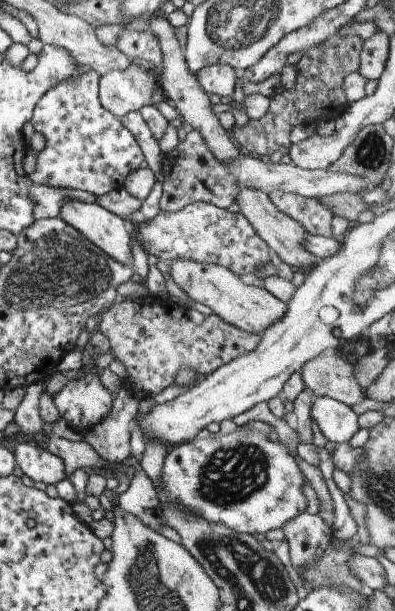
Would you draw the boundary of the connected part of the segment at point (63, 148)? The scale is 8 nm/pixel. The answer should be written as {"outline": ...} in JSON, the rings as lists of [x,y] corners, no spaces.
{"outline":[[[93,69],[90,72],[82,72],[82,75],[75,81],[61,83],[50,88],[35,105],[31,117],[32,126],[35,132],[45,137],[46,143],[36,154],[36,167],[29,175],[33,184],[75,189],[98,197],[119,190],[124,186],[129,173],[142,166],[144,154],[134,134],[123,126],[119,117],[109,112],[100,103],[98,90],[101,77],[102,75]]]}

